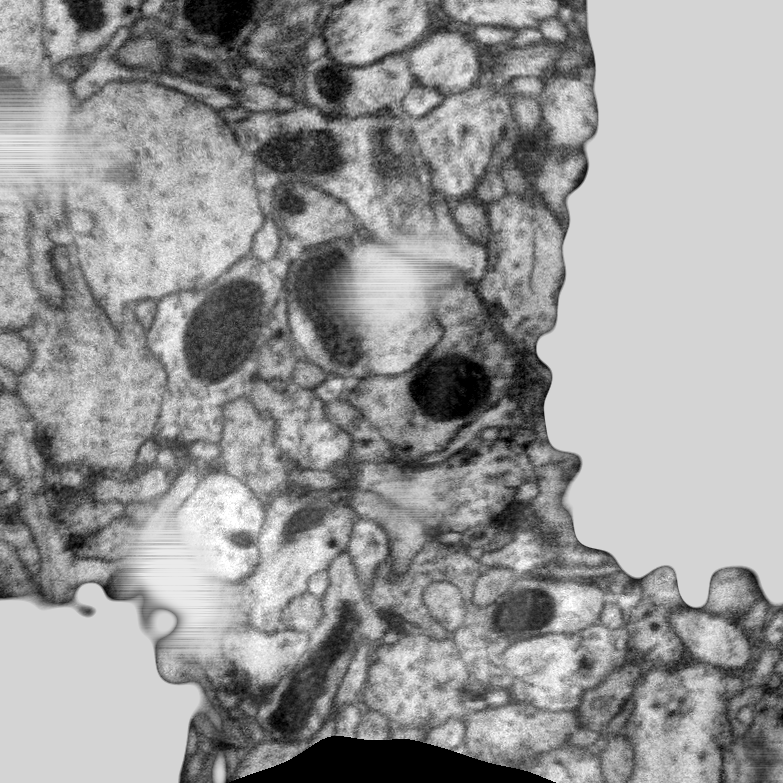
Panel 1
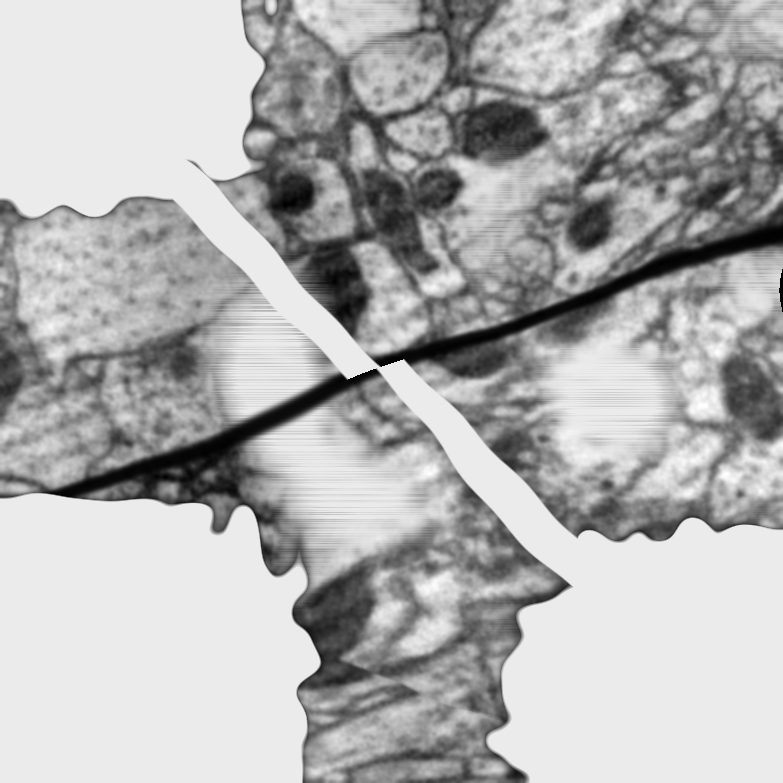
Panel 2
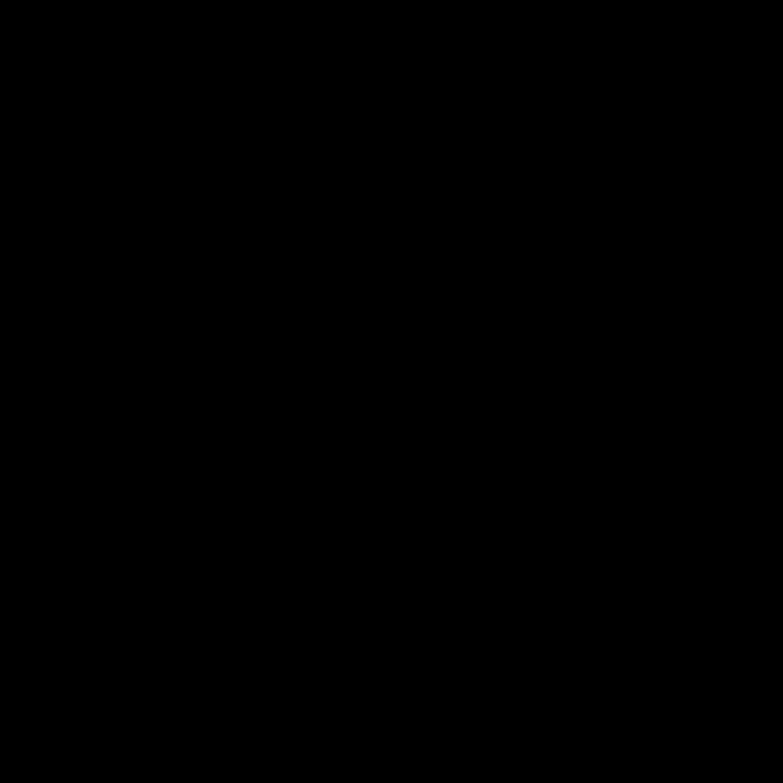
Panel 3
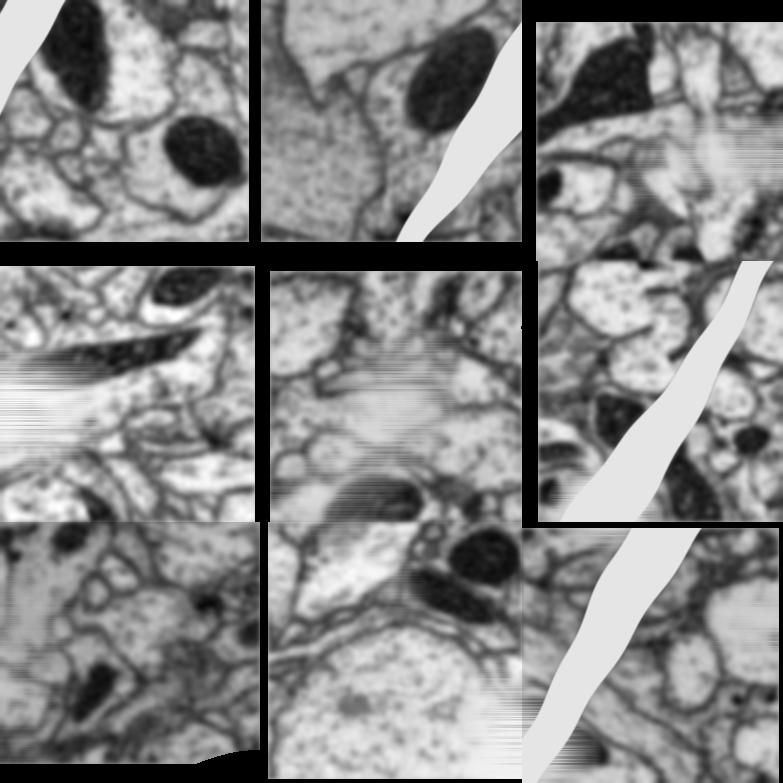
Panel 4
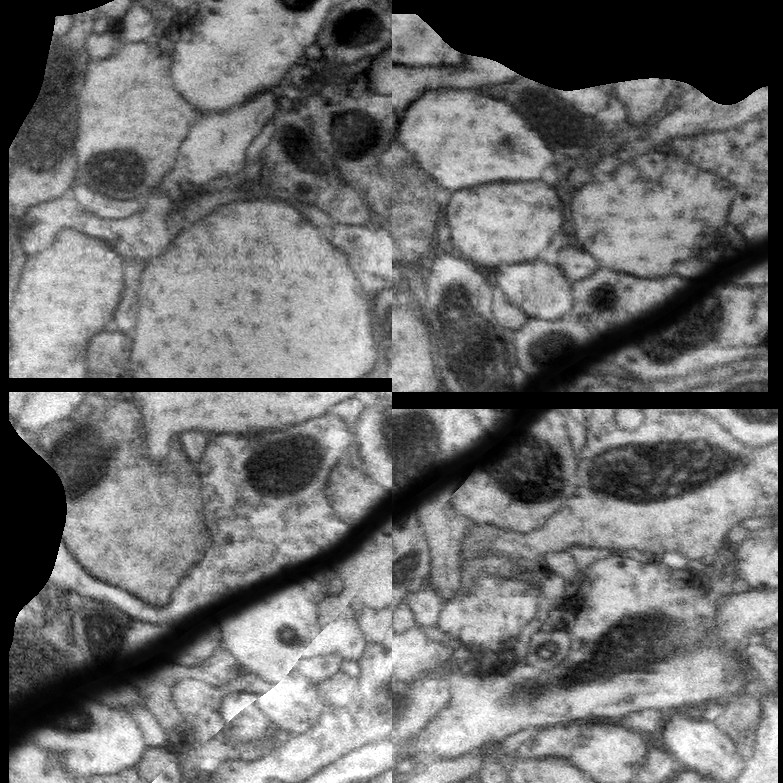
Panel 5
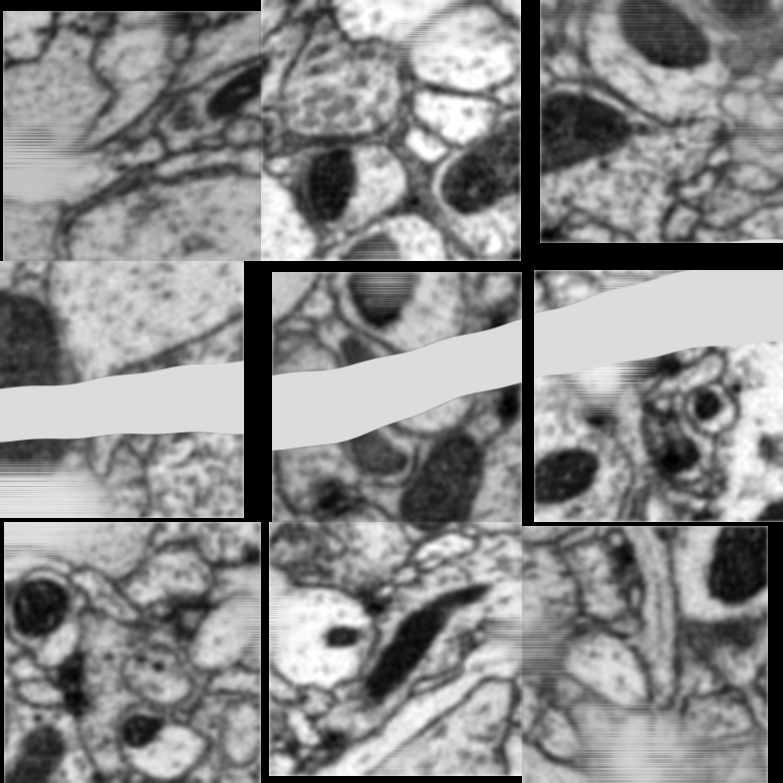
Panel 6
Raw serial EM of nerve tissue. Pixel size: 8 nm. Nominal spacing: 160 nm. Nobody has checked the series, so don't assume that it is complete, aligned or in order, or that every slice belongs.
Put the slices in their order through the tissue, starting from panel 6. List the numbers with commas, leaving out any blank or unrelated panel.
6, 2, 5, 4, 1

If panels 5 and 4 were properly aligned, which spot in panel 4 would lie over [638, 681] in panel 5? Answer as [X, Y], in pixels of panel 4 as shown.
[607, 118]

